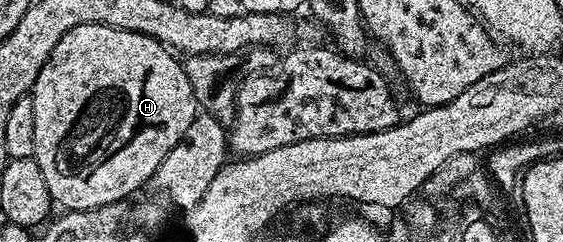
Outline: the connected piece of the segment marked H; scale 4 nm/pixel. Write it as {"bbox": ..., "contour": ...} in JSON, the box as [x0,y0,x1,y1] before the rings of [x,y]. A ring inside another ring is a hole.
{"bbox":[32,25,200,210],"contour":[[[81,25],[64,35],[56,47],[52,47],[52,55],[40,67],[40,75],[36,75],[36,83],[32,90],[34,106],[36,107],[36,151],[34,160],[37,161],[40,171],[44,171],[44,183],[48,183],[51,202],[62,204],[63,210],[91,209],[104,207],[117,201],[125,202],[138,188],[145,186],[150,177],[164,163],[168,151],[180,143],[184,131],[192,123],[192,119],[199,112],[200,106],[192,95],[192,83],[188,83],[183,62],[165,45],[143,33],[124,31],[107,25]]]}

